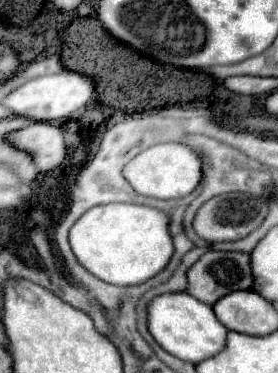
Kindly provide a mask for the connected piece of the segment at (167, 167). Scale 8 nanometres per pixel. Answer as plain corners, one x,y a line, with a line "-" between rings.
160,143
140,155
136,155
126,167
124,177
136,193
156,199
178,199
190,195
202,181
202,161
188,145
182,143

